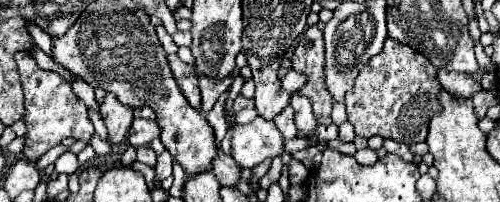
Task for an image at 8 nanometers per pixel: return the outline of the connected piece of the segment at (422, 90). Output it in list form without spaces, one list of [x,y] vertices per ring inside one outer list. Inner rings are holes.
[[[388,37],[382,53],[374,55],[374,59],[362,67],[354,79],[354,87],[344,97],[348,121],[354,125],[356,135],[364,139],[380,135],[406,145],[420,143],[428,135],[432,115],[440,111],[438,91],[440,83],[434,65],[422,53]]]

